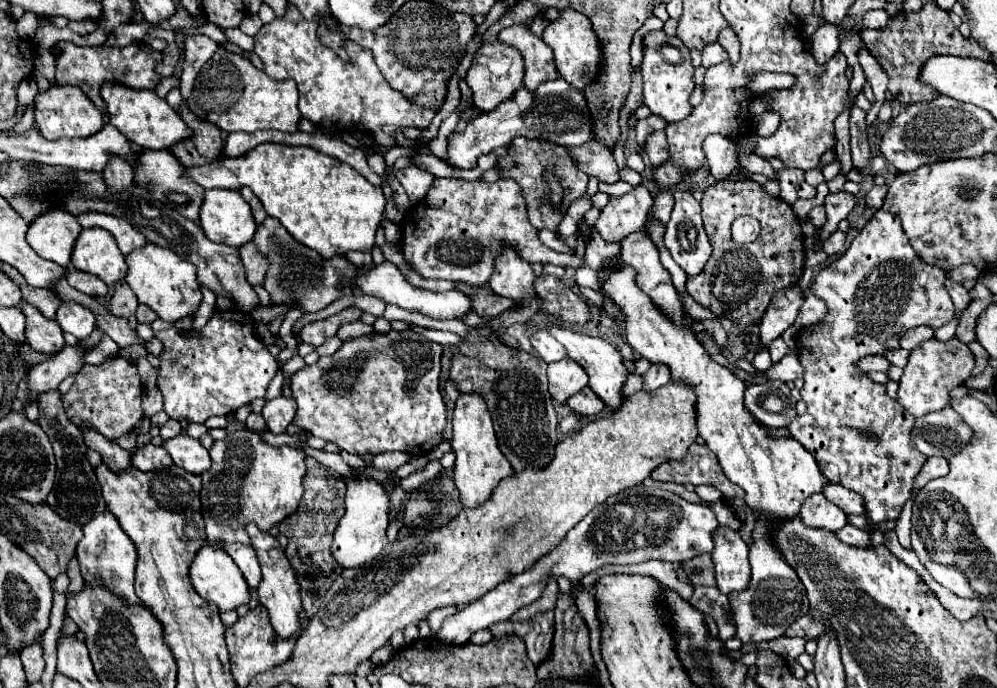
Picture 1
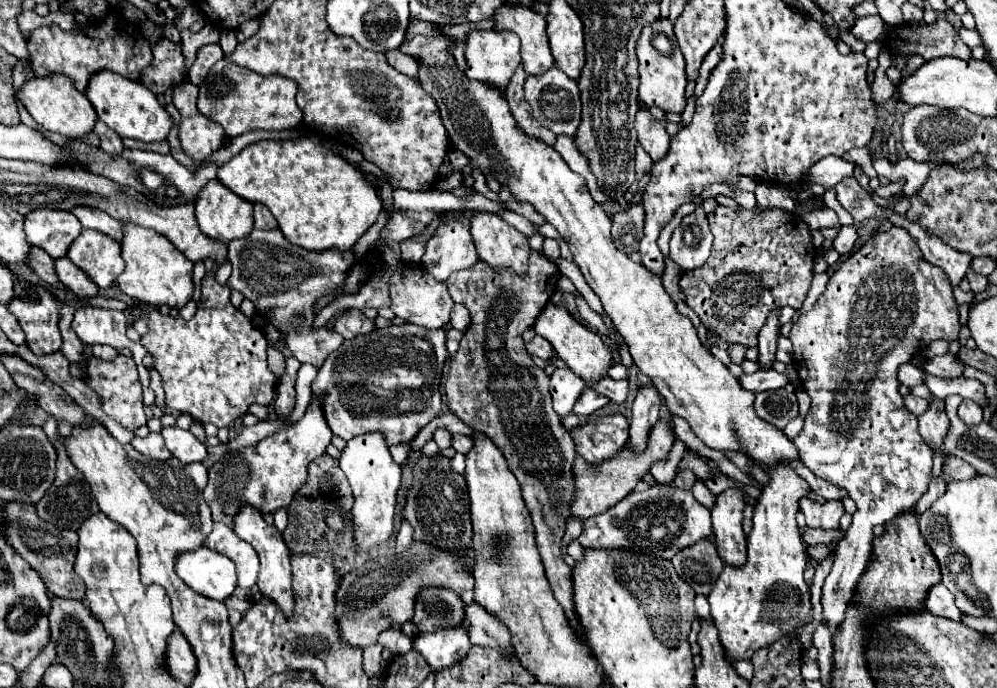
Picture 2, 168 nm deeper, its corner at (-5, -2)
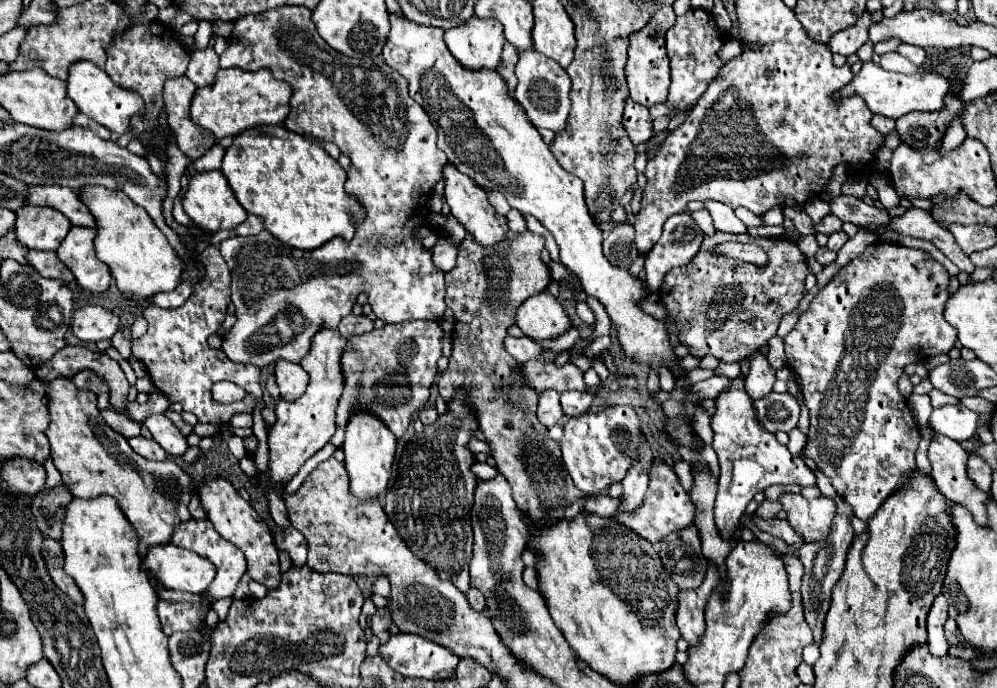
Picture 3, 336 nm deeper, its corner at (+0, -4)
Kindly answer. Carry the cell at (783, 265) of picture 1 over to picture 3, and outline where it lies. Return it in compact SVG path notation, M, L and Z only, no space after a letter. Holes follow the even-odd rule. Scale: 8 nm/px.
M715 231L715 235L705 235L701 253L697 253L689 265L673 269L673 273L665 275L659 297L665 303L671 319L675 319L681 343L689 345L689 351L695 357L713 355L723 363L737 363L753 355L759 347L765 347L769 337L775 335L781 317L797 309L799 299L803 299L807 273L809 267L805 255L795 239ZM725 241L757 243L765 249L769 259L763 267L759 267L723 253L715 253L715 247Z

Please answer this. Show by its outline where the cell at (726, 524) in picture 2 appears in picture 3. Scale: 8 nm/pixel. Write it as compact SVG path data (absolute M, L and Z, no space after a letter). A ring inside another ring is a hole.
M743 375L737 377L737 385L733 389L719 393L717 411L711 419L713 427L713 449L719 457L721 477L719 491L715 499L715 525L723 539L735 539L737 525L745 507L755 497L755 493L763 492L772 485L799 485L799 487L817 487L815 473L805 465L801 457L789 453L789 449L777 443L775 435L761 429L755 417L755 409L751 405L751 397L745 393Z

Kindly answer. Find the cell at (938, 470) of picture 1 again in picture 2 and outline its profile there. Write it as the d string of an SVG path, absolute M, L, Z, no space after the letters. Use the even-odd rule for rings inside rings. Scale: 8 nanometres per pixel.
M948 457L946 459L946 467L942 469L942 477L946 481L962 481L962 479L972 479L974 475L978 475L974 471L974 467L970 467L964 459L958 457Z

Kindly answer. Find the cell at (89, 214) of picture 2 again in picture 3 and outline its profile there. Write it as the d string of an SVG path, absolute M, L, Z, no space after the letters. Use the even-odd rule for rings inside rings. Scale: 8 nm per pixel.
M43 185L29 189L29 203L33 205L45 205L59 209L73 225L81 227L97 227L95 217L87 209L87 205L79 199L79 195L73 189L65 189L59 185Z

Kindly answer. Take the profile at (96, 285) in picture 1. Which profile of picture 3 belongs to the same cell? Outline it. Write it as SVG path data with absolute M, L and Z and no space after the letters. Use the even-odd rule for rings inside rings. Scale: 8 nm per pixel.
M29 251L27 257L29 257L29 265L35 267L41 273L41 277L61 279L65 283L75 281L73 273L65 267L65 263L61 263L55 251Z

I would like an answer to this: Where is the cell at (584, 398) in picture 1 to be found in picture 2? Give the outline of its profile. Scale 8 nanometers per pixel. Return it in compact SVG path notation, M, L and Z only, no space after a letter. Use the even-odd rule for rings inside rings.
M584 389L582 395L578 397L578 403L574 405L572 413L578 415L578 417L586 417L586 415L592 415L594 411L598 411L600 407L604 407L608 403L608 399L600 393L596 393L594 389Z

